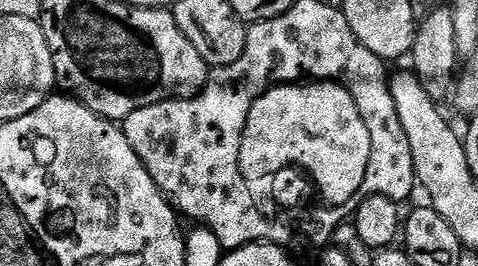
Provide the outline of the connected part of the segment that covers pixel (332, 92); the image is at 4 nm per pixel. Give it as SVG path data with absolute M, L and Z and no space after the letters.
M331 80L277 85L254 102L240 144L240 170L245 181L264 183L283 168L297 166L307 174L317 190L320 188L329 206L342 205L354 199L354 193L361 187L370 162L370 131L366 131L366 123L350 91L339 83L331 85L328 81Z

